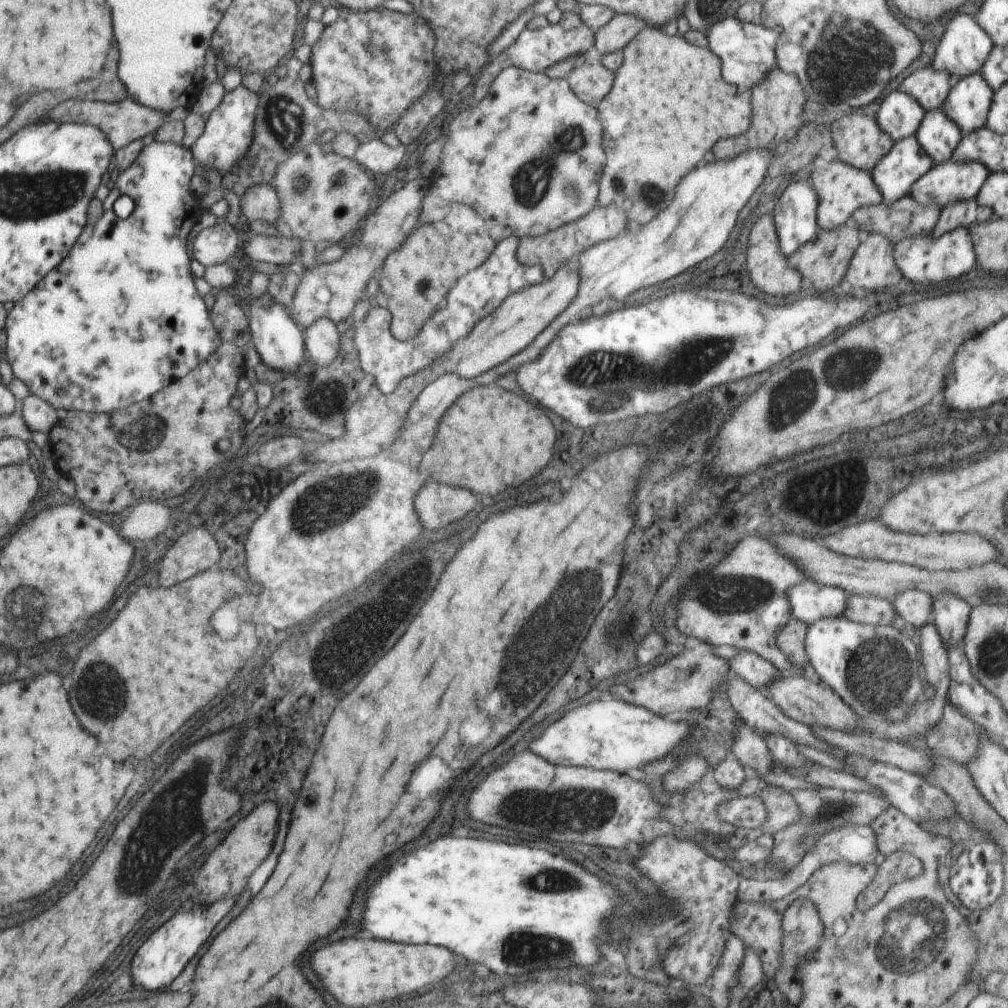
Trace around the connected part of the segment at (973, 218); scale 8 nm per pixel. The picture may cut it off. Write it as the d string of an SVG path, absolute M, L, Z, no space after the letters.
M975 199L959 201L944 207L939 214L938 222L930 233L934 239L943 234L950 233L957 228L968 229L973 225L989 223L993 218L993 212L988 207L981 207Z

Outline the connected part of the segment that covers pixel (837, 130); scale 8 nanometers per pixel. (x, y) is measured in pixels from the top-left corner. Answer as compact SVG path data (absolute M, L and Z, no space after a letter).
M846 110L836 116L830 125L833 146L838 150L838 161L857 168L859 171L871 173L876 163L890 152L894 145L889 136L879 128L875 118L868 118L856 112Z

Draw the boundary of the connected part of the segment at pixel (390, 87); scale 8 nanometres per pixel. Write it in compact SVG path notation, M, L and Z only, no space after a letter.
M342 8L338 18L322 31L320 38L311 46L312 56L309 62L311 66L311 82L316 88L317 99L315 101L327 111L341 111L342 113L357 113L362 115L371 126L378 132L386 130L394 130L394 126L398 124L399 119L414 103L417 103L431 88L437 84L437 74L439 68L435 60L435 50L437 46L437 36L434 36L432 28L428 30L428 22L418 13L403 14L402 12L392 11L385 8L374 8L367 11L351 11Z

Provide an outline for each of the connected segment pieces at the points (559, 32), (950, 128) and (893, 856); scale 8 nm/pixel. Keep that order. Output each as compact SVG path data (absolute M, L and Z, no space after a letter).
M551 21L551 24L541 29L523 29L513 44L493 57L492 64L500 65L500 70L518 67L525 71L542 72L560 61L592 55L594 44L595 33L586 25L582 24L578 28L567 31L556 21Z
M943 108L926 112L914 136L919 147L931 158L933 167L949 161L963 137Z
M896 851L885 855L885 860L877 866L876 874L869 886L864 889L855 900L855 907L860 912L866 912L876 902L881 902L881 897L894 883L902 879L913 879L925 870L923 862L906 851Z

